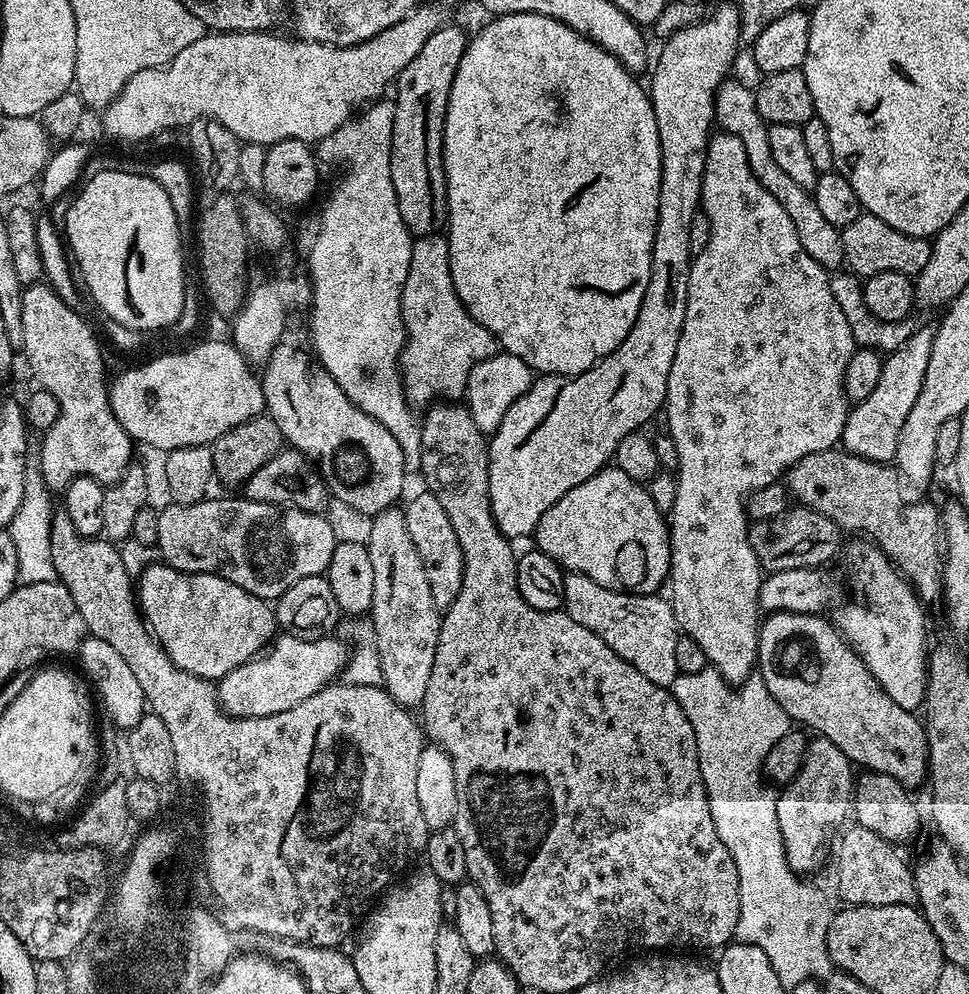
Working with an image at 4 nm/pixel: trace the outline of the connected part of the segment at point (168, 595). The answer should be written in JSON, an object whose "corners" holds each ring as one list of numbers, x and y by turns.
{"corners":[[157,562,141,574,140,580,138,576,135,593,140,615,143,616,148,631,156,637,170,662,203,680,218,682,226,674,236,671,238,666,251,662,267,649,274,636,272,631,277,631,278,628,276,614,269,601,258,598,242,590,242,586,234,586,234,582,214,574,183,572,163,562]]}

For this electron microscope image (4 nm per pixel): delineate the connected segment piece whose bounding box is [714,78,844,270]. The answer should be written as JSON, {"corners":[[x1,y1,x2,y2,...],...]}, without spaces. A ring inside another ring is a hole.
{"corners":[[735,78,725,80,716,91,714,120,723,131,734,134,742,142,742,146,746,146,746,158,750,162,750,170,754,170,758,182,762,182,762,186,766,186,766,190,770,190,770,194,774,194,774,198,782,202,782,210,790,214,790,222,794,222,794,230,798,230,798,242,802,242,802,250,806,250,806,254,810,254,810,258,814,258,818,266,829,270,839,269,844,264,840,229,826,222,825,216,818,210,818,202,811,191,798,186,798,182,794,182,794,178,790,178,790,174,786,174,786,170,782,170,782,166,774,162,774,154,770,150,768,125,758,114,755,91,751,87,739,84]]}

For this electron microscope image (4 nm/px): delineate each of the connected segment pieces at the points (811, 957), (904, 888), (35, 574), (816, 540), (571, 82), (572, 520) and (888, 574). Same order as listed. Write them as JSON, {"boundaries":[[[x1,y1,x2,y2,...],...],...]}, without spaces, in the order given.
{"boundaries":[[[711,666,694,674,677,675,670,691,682,706,686,718,690,718,690,726,694,726,710,818,714,818,714,830,718,830,718,838,722,838,726,850,730,850,734,866,738,866,739,939,746,944,772,944,770,955,774,974,781,978,830,975,834,965,828,959,826,934,834,907,822,889,812,884,800,884,801,877,790,870,782,830,778,830,776,796,768,796,758,775,767,752,790,731,786,710,774,702,759,675,749,676,735,688]],[[853,823,839,833,840,845,836,848,836,888,845,905,873,904,874,906,915,905,916,877,910,864,899,856,897,845,878,838,866,826]],[[32,434,28,437,28,450,24,460,24,476,22,500,14,518,6,526,8,536,14,543,15,557,18,560,19,574,17,579,23,584,48,582,56,580,53,564,52,543,50,542,49,526,52,524,54,508,51,508,51,491,46,487,41,474,41,442,43,437]],[[792,506,774,518,755,521,748,529,750,546,765,573,827,565,824,563,841,549,840,536,842,529,830,522,826,514,818,514,813,508,803,506]],[[506,14,489,21,476,37,473,35,469,39,462,62,458,62,458,74,454,74,450,102,446,106,442,154,448,195,446,235,450,250,450,278,462,306,479,324,490,330,503,351,522,358,533,373,577,376,612,353,622,338,630,334,630,326,634,326,638,318,650,282,660,185,660,143,652,97,618,57,593,40,570,30,570,26,546,18,546,14]],[[615,466,604,467,598,474,586,478,582,486,574,486,574,490,562,494,562,498,540,516,535,540,535,547,556,561,561,569,582,574,598,582,598,586,606,586,615,592,633,592,635,596,656,594,661,591,660,583,663,585,668,579,670,542,665,513,654,506,641,481,630,478,630,474]],[[864,538,853,540,853,544,843,545,842,556,848,580,860,597,856,604,844,604,837,610,834,627,860,655,882,690,898,706,916,712,923,705,924,685,928,682,922,601,881,548]]]}

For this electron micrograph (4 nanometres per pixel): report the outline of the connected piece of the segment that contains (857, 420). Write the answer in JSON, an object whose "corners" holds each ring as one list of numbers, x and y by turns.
{"corners":[[917,327,910,338,906,338,906,342,898,346,898,350,884,356,878,386,874,386,868,397,851,405,846,426,840,435,843,451,879,464,895,461,898,434,922,390,922,378,926,378,926,366,930,362,930,350,934,346,935,337,935,331,931,327]]}

